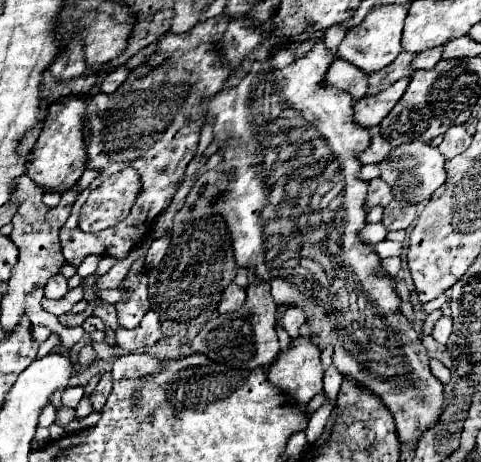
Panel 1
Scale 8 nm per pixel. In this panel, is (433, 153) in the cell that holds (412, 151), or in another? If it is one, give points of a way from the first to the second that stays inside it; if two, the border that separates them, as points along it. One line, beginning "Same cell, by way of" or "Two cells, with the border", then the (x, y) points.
Same cell, by way of (423, 150)

